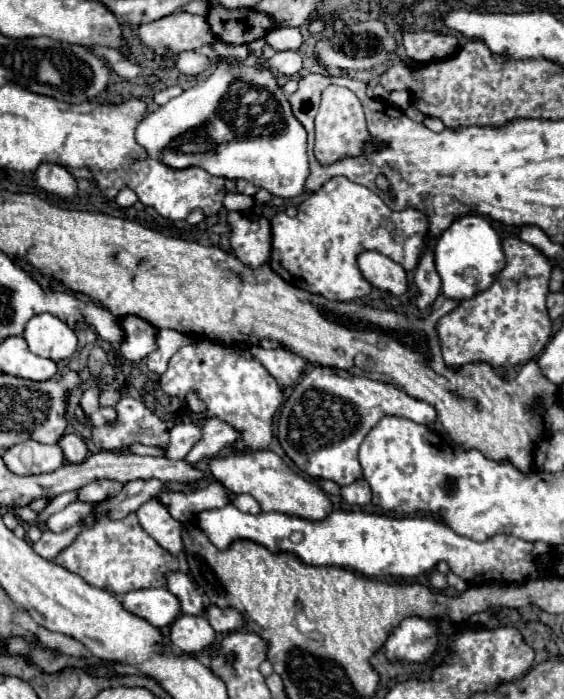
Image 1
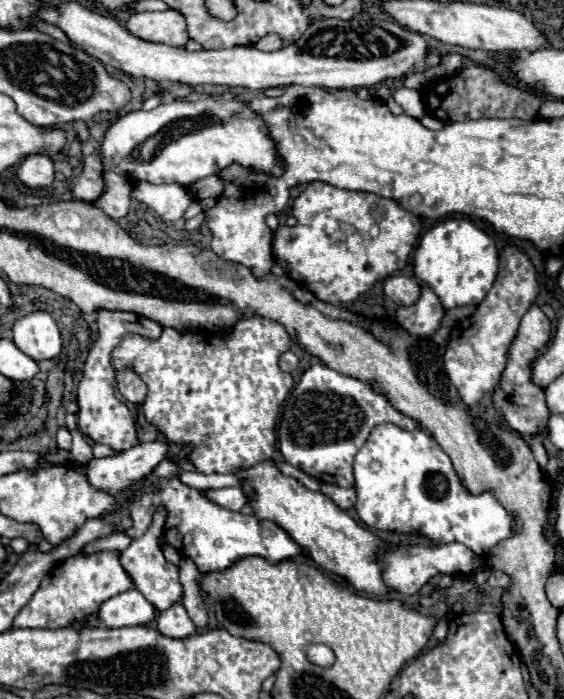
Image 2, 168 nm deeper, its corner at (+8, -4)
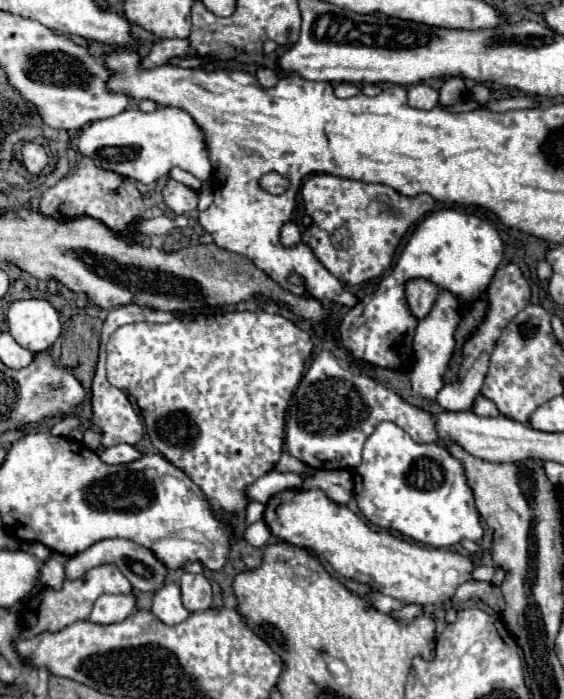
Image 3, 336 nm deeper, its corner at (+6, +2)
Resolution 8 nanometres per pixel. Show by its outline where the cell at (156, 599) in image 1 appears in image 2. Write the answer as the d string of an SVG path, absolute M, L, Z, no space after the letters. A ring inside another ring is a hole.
M130 589L112 599L104 601L98 615L106 627L128 627L128 625L148 625L156 619L156 607L138 591Z

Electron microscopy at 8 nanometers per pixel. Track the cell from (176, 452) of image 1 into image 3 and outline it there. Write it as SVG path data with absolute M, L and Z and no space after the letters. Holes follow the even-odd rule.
M114 445L114 447L110 447L110 449L106 449L100 457L102 457L102 461L106 461L106 463L110 463L110 465L118 465L118 463L130 463L130 461L134 461L134 459L138 459L142 453L140 451L136 451L132 445Z

